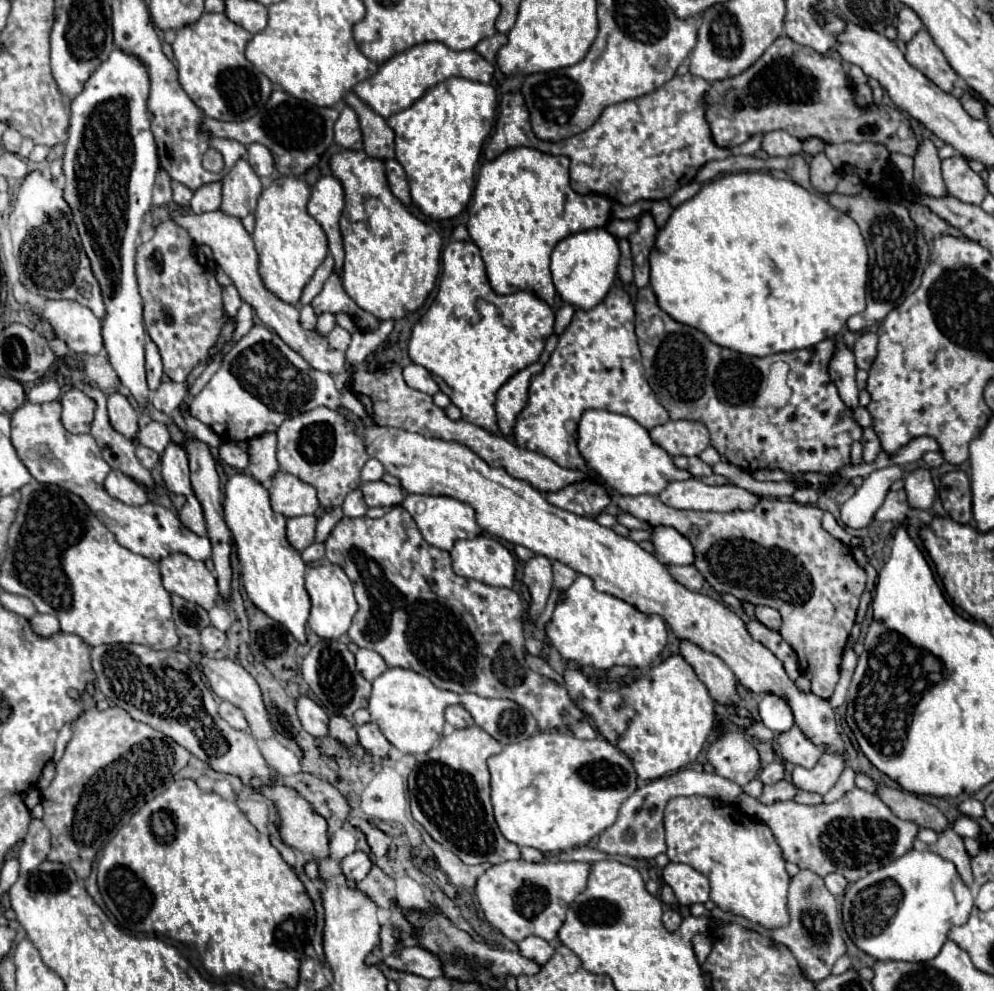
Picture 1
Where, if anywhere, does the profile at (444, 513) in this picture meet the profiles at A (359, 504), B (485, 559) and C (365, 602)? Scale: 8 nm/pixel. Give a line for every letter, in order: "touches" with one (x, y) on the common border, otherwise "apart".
A: apart
B: touches (463, 538)
C: touches (420, 531)

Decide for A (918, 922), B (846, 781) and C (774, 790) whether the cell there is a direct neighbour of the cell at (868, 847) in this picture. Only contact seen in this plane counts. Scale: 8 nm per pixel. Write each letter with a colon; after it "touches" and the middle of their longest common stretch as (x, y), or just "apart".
A: touches (882, 865)
B: touches (839, 797)
C: touches (775, 801)

